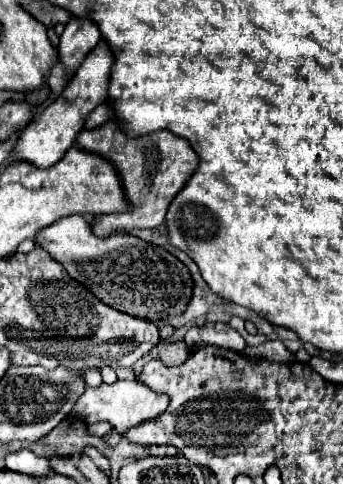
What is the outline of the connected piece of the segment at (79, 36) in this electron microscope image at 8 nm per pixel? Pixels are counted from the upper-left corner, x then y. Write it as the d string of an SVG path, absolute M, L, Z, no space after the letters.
M72 17L64 33L60 35L60 43L58 43L60 61L66 65L70 73L76 71L98 41L100 41L100 29L92 19Z

